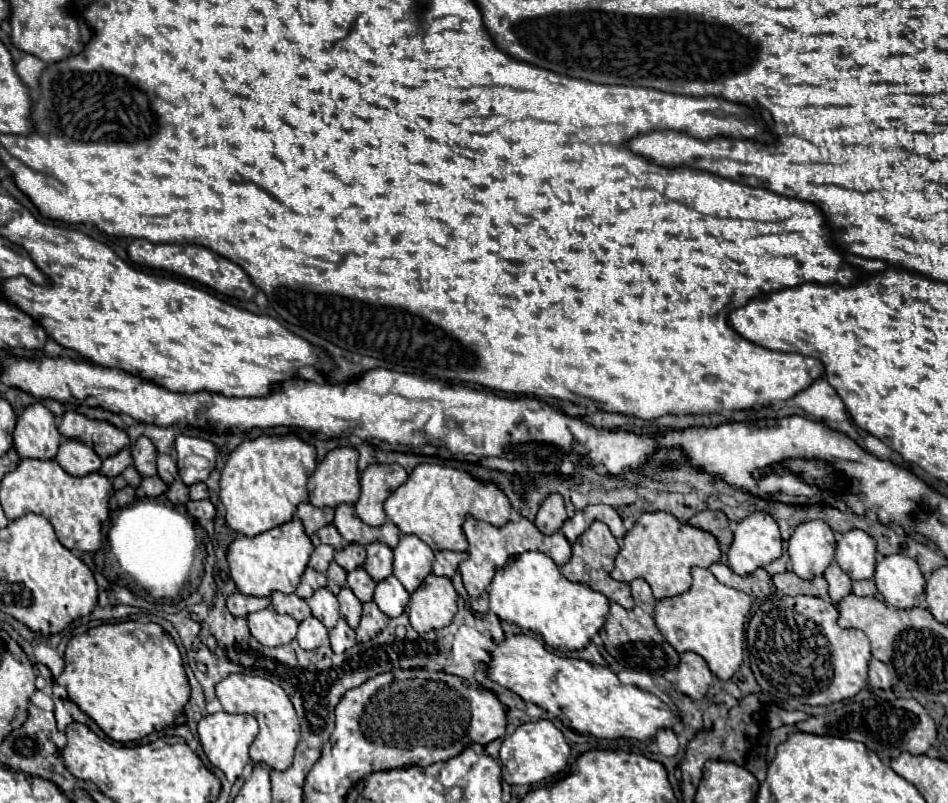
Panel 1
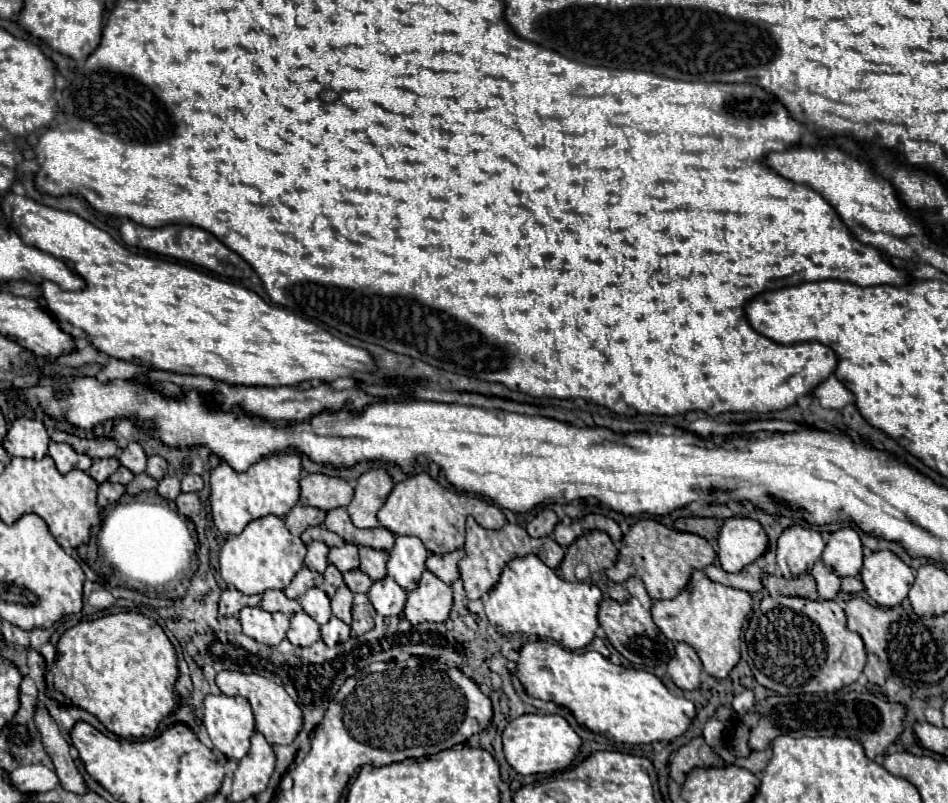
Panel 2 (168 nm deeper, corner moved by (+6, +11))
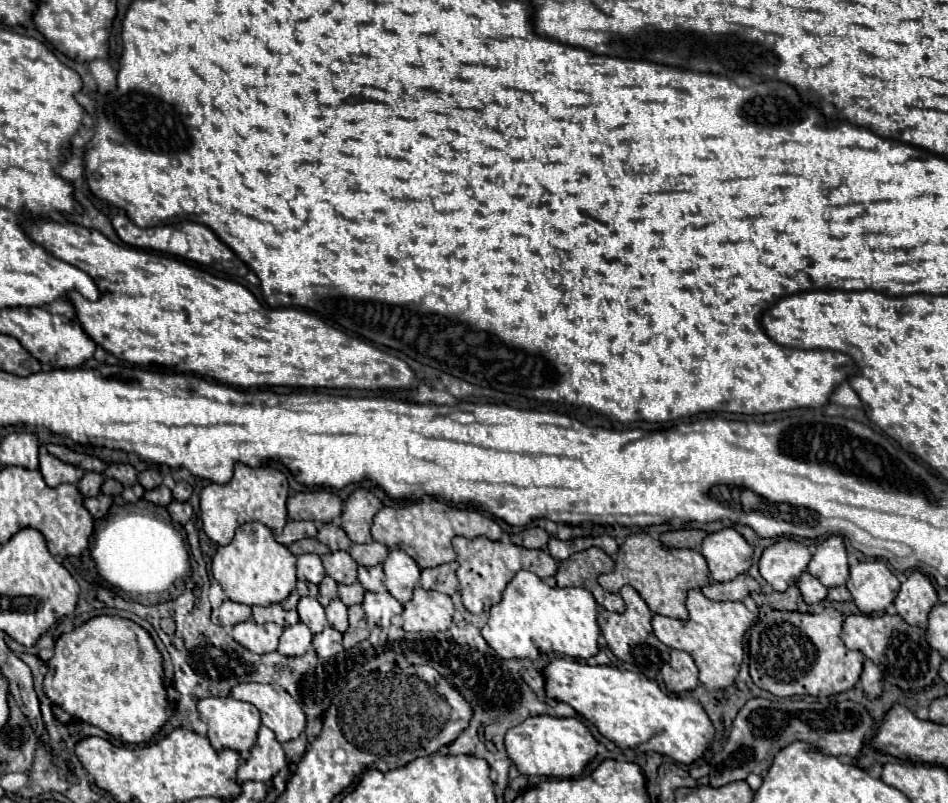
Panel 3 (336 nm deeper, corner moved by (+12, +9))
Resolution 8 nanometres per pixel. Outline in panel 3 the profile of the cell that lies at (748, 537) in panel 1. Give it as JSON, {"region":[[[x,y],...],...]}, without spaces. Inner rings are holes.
{"region":[[[722,528],[704,538],[700,554],[706,558],[716,582],[730,582],[738,574],[748,572],[754,550],[738,530]]]}

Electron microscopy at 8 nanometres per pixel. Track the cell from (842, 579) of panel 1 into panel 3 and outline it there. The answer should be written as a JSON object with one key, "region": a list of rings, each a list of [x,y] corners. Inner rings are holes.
{"region":[[[804,572],[800,576],[798,588],[800,588],[806,604],[818,604],[828,596],[828,588],[818,578],[814,578],[810,572]]]}

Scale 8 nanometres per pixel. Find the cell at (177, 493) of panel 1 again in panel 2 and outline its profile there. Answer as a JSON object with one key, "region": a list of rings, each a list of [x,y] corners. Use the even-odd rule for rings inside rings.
{"region":[[[168,474],[164,476],[160,482],[158,482],[158,494],[166,500],[176,500],[176,496],[180,494],[180,478],[174,476],[174,474]]]}

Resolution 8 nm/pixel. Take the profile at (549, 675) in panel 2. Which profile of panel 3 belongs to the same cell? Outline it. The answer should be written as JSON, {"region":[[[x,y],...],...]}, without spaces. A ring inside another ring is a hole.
{"region":[[[554,658],[544,668],[544,690],[550,698],[570,704],[580,716],[594,724],[604,738],[620,748],[653,751],[680,764],[690,764],[704,754],[714,736],[712,722],[700,704],[662,692],[656,680],[640,672]]]}

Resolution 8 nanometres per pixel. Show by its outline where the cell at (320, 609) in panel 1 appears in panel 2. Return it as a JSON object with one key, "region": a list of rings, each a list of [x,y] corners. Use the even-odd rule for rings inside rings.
{"region":[[[308,588],[298,602],[318,624],[326,624],[330,620],[330,598],[320,588]]]}

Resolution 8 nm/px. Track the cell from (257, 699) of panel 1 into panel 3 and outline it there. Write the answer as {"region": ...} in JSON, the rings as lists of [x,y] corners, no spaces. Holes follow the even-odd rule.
{"region":[[[246,682],[230,690],[238,700],[250,702],[260,710],[262,726],[276,734],[278,742],[288,742],[300,736],[306,726],[306,716],[302,708],[286,694],[286,690],[276,690],[270,684]]]}

